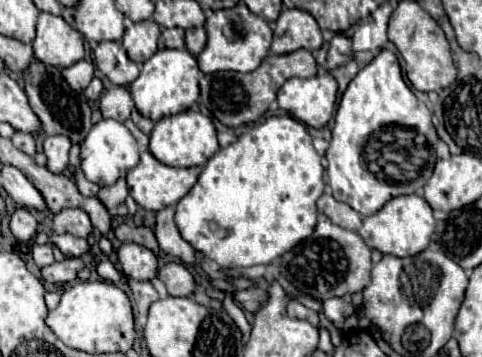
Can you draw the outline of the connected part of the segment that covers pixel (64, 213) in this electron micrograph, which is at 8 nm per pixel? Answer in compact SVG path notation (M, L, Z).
M66 208L60 210L54 216L54 228L56 234L72 234L72 236L80 236L80 238L88 238L92 234L92 222L90 216L80 210L80 208Z

